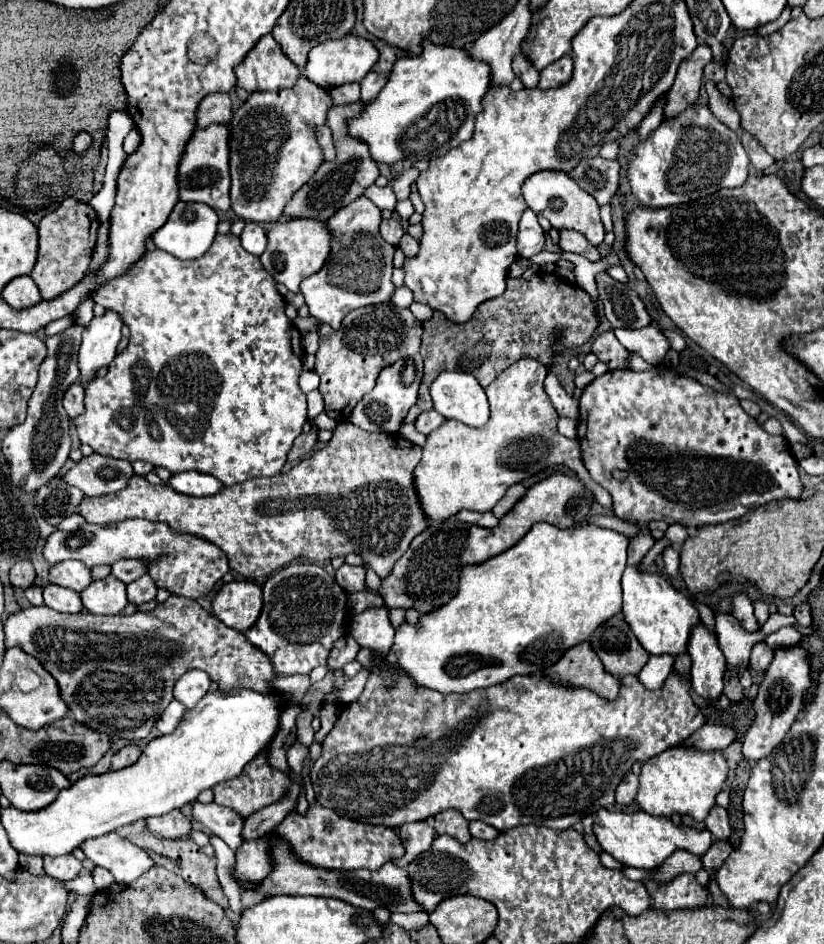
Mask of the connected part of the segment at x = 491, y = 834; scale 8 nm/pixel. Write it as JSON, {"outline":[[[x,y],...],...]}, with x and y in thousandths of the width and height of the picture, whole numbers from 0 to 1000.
{"outline":[[[572,870],[572,872],[569,872],[569,878],[572,878],[572,885],[574,885],[574,887],[579,887],[579,889],[589,889],[589,891],[601,889],[601,887],[606,885],[606,880],[603,880],[601,876],[589,874],[586,870]]]}

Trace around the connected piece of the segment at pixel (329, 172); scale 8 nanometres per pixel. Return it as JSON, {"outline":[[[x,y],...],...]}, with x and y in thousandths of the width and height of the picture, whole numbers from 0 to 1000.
{"outline":[[[424,109],[424,111],[404,111],[397,118],[397,132],[404,137],[404,149],[407,149],[407,158],[409,158],[409,166],[407,171],[392,171],[390,177],[382,181],[380,190],[375,190],[375,194],[365,196],[356,211],[346,217],[346,228],[353,232],[385,232],[385,234],[397,234],[407,224],[411,224],[414,219],[424,217],[426,213],[431,213],[433,209],[441,207],[443,198],[453,196],[455,190],[460,188],[460,177],[458,173],[450,168],[448,158],[443,151],[438,151],[436,147],[426,147],[419,135],[419,128],[424,124],[436,122],[438,118],[438,109]]]}

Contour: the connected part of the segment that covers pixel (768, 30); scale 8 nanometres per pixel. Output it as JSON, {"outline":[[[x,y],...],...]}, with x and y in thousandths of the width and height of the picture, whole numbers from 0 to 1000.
{"outline":[[[953,7],[950,16],[948,16],[945,20],[941,20],[938,24],[933,24],[933,26],[928,26],[928,29],[921,29],[916,35],[919,35],[919,37],[924,37],[924,39],[931,39],[931,37],[936,37],[936,35],[945,33],[945,31],[958,22],[958,14],[960,14],[960,10],[958,10],[958,7]]]}

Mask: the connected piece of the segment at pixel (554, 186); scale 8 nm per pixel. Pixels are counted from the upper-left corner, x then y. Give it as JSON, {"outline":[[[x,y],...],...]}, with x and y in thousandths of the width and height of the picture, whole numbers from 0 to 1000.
{"outline":[[[654,181],[654,183],[644,185],[635,194],[635,209],[637,209],[640,217],[652,228],[664,230],[666,236],[676,245],[695,243],[695,245],[703,245],[705,249],[710,249],[720,260],[729,260],[732,257],[734,240],[732,240],[729,230],[727,230],[725,213],[720,211],[720,207],[708,202],[688,183],[681,183],[681,181]]]}

